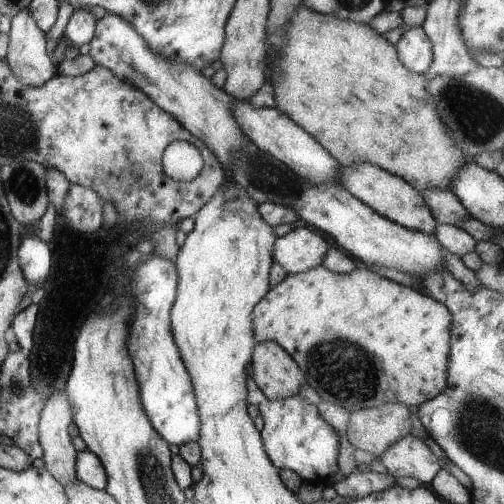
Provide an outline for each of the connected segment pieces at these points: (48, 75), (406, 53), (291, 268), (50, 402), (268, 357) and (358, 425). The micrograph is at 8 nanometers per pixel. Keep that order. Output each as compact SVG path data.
M26 8L12 20L5 61L20 82L40 87L58 74L48 52L46 36Z
M422 25L402 26L403 32L395 44L398 58L410 70L426 74L433 59L433 44Z
M294 227L274 242L273 260L290 274L303 273L322 266L330 244L316 230Z
M55 391L50 396L41 412L39 420L39 443L43 450L41 456L44 460L44 468L63 486L71 485L77 478L75 473L75 460L77 451L72 445L68 426L73 422L72 405L68 402L67 393L61 394Z
M274 341L255 343L251 358L252 378L263 392L266 398L271 401L287 399L298 395L298 391L307 383L303 370L300 370L298 363Z
M386 403L349 413L347 436L355 449L372 452L379 458L383 452L406 435L410 435L411 410L404 403Z

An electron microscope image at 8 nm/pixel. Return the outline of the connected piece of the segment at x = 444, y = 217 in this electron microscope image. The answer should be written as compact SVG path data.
M428 189L423 191L422 194L438 223L461 228L469 218L467 208L454 193Z

